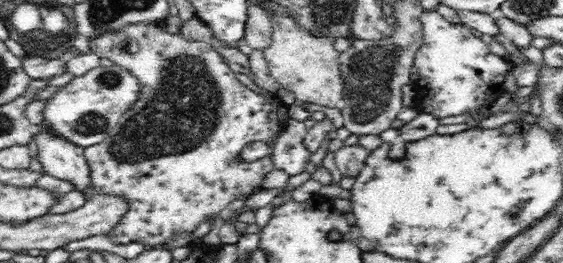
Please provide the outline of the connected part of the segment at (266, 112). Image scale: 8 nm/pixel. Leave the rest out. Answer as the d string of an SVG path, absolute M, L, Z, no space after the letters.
M166 19L160 21L154 20L152 22L127 23L117 28L116 31L104 31L101 32L100 35L87 37L82 43L89 46L93 50L93 53L99 58L106 57L106 59L112 59L112 57L128 57L128 53L122 49L122 45L116 45L116 43L122 43L123 41L134 41L138 43L138 47L140 47L138 53L130 53L129 72L139 83L137 101L136 103L132 103L132 107L121 116L116 127L106 132L104 142L97 143L90 148L85 148L83 156L87 159L88 165L90 166L93 192L124 196L124 198L128 198L128 202L131 203L131 211L128 211L127 215L124 215L122 221L120 221L106 237L116 245L126 245L131 241L137 241L144 246L157 246L174 232L181 232L182 230L194 231L202 221L208 221L208 219L213 221L217 219L219 212L230 202L237 198L242 198L243 196L250 196L251 193L253 193L252 191L254 191L254 189L256 190L256 187L261 189L262 179L264 179L267 173L274 170L271 164L271 156L266 156L252 163L246 163L244 159L240 159L242 149L253 141L264 141L264 143L268 143L268 145L274 145L274 141L278 137L278 133L282 131L282 128L279 127L277 120L276 106L270 104L265 97L258 94L256 88L251 86L246 80L240 80L237 74L232 71L232 67L224 61L222 55L216 51L210 43L204 43L204 41L190 41L190 39L186 39L182 33L176 33L176 35L174 35L174 33L168 33Z

